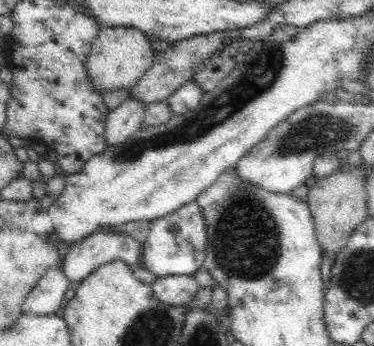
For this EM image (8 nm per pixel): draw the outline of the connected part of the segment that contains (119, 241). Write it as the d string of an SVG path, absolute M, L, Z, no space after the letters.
M123 227L94 231L71 246L60 267L71 282L84 281L92 272L96 271L96 268L100 268L102 264L108 264L112 260L121 260L130 267L140 266L143 268L140 259L142 258L141 246L142 242L136 241L132 235L123 230Z

